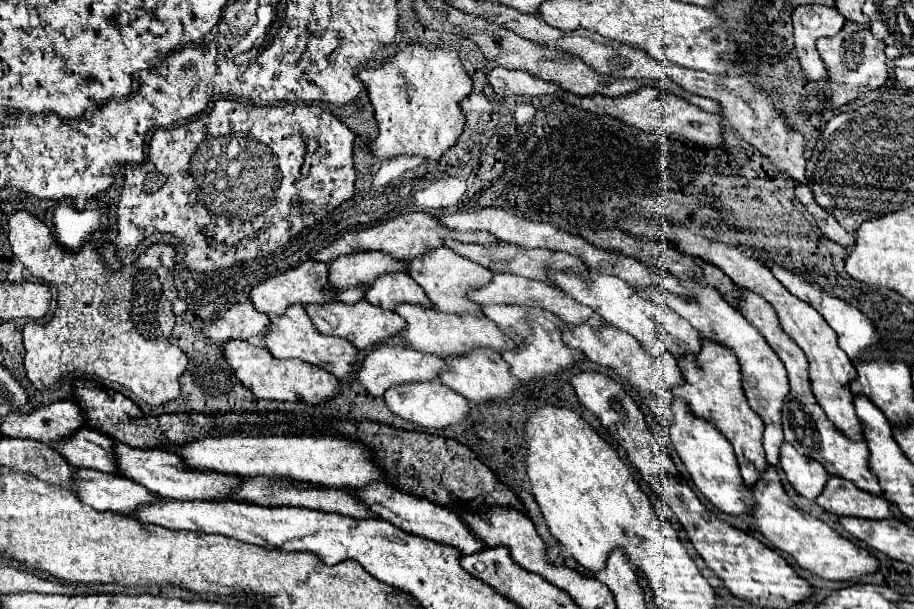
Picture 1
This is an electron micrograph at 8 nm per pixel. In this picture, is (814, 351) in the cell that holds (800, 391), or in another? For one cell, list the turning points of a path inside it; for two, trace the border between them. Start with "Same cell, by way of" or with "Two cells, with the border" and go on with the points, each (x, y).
Two cells, with the border (790, 338), (792, 342), (796, 343), (796, 346), (799, 346), (799, 349), (803, 351), (807, 358), (811, 391), (822, 409)

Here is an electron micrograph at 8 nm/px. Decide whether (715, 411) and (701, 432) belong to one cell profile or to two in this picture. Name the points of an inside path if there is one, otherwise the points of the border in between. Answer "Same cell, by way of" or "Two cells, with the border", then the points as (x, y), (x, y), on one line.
Two cells, with the border (687, 404), (691, 413), (696, 418), (712, 423), (712, 426), (719, 430), (720, 434), (723, 434), (728, 442)

